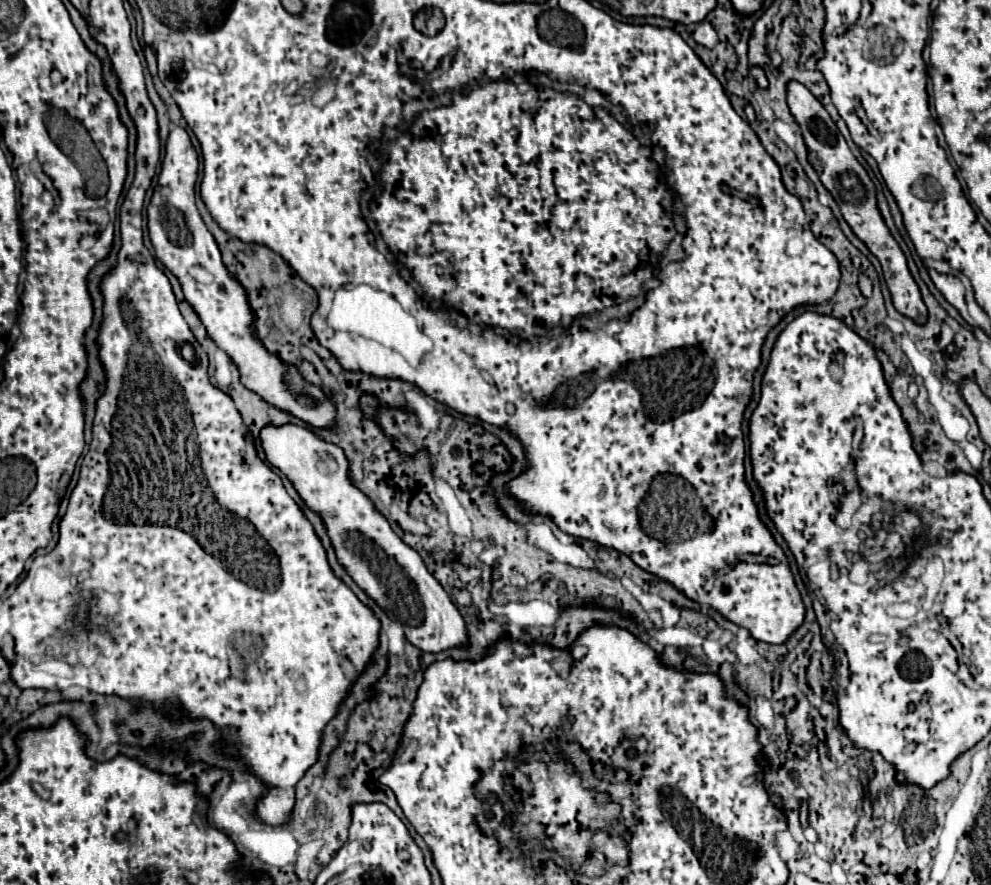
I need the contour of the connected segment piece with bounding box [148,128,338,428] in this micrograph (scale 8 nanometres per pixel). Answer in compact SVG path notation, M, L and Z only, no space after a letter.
M174 128L166 144L166 156L158 186L154 188L152 202L148 206L148 232L156 252L156 258L178 278L186 302L200 316L210 340L228 354L240 372L240 382L254 390L260 398L266 398L278 410L294 414L302 422L314 428L336 426L338 412L320 386L310 384L302 378L294 364L282 362L278 354L268 352L254 334L254 310L246 298L246 288L226 270L222 252L208 232L196 208L196 186L198 180L198 154L184 128Z

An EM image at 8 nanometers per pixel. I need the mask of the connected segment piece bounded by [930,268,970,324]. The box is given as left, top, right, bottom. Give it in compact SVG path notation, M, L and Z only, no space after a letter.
M930 268L930 278L932 278L932 282L936 284L936 288L944 294L944 298L946 298L954 308L958 308L958 312L962 314L962 318L970 324L970 316L968 316L968 312L966 312L966 300L964 300L964 284L960 282L960 278L954 276L954 274L936 272L934 268Z

